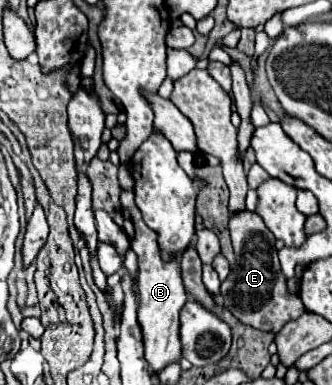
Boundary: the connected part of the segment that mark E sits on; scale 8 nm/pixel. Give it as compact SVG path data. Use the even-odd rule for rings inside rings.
M242 212L240 216L230 218L232 246L236 254L236 264L232 272L220 286L220 294L212 296L214 300L222 298L222 306L228 308L242 324L252 326L264 332L278 332L286 322L296 320L302 312L302 300L296 294L288 292L286 276L280 270L278 254L274 248L274 234L266 228L262 218L256 212Z

